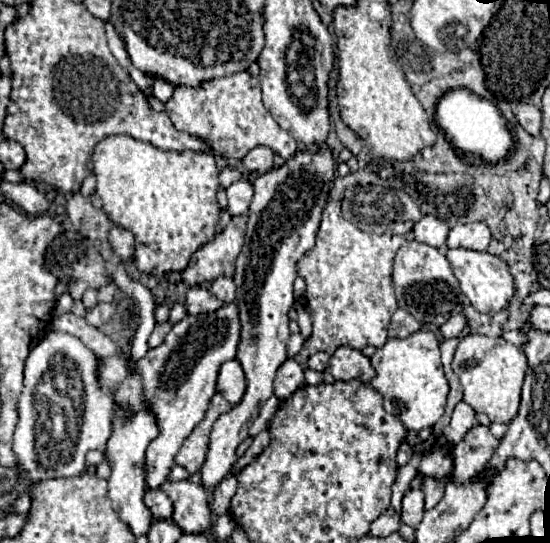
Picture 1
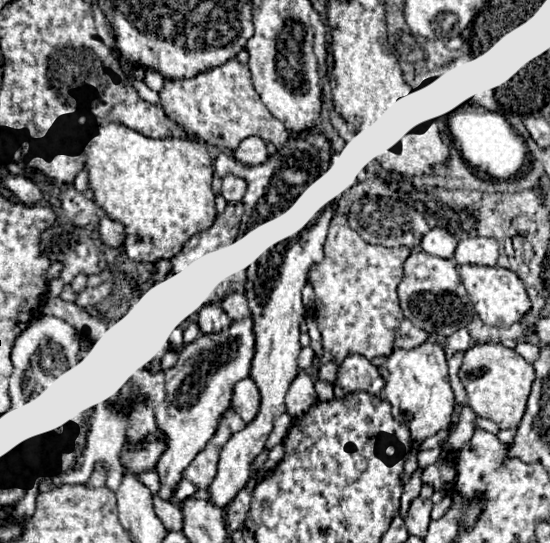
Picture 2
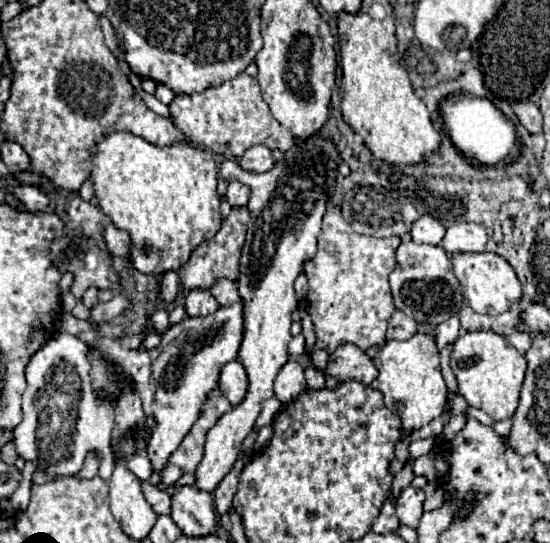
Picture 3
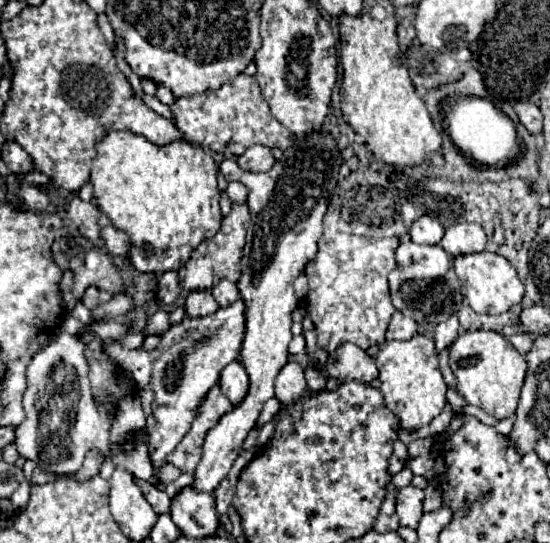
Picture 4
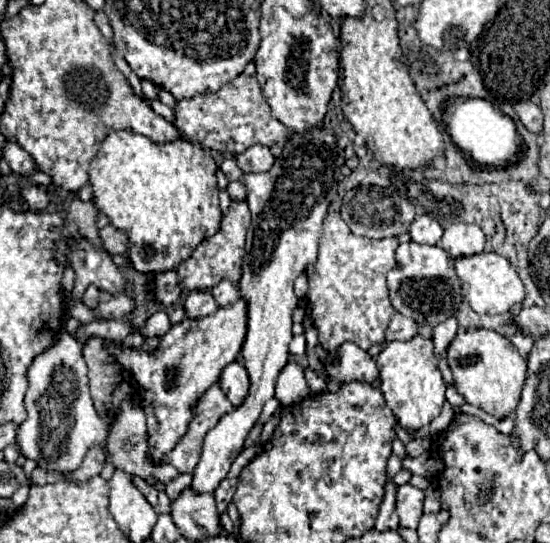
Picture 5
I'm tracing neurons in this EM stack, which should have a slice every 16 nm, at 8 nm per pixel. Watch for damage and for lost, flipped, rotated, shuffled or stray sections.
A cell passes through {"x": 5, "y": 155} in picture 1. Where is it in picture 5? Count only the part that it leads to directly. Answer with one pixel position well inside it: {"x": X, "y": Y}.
{"x": 22, "y": 163}

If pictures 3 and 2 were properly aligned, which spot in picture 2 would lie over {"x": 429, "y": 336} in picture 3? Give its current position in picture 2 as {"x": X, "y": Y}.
{"x": 437, "y": 347}

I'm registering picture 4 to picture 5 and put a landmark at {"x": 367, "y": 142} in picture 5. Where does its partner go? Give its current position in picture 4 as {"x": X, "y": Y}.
{"x": 367, "y": 142}

